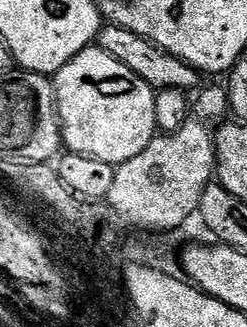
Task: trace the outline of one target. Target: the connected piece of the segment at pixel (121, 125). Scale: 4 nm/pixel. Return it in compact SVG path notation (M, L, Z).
M90 48L79 52L58 74L52 75L53 91L57 101L57 119L61 122L61 141L70 154L91 156L103 160L114 168L123 165L131 156L139 156L147 144L156 138L159 131L155 120L155 91L148 86L127 64L119 64L115 56L99 48Z

